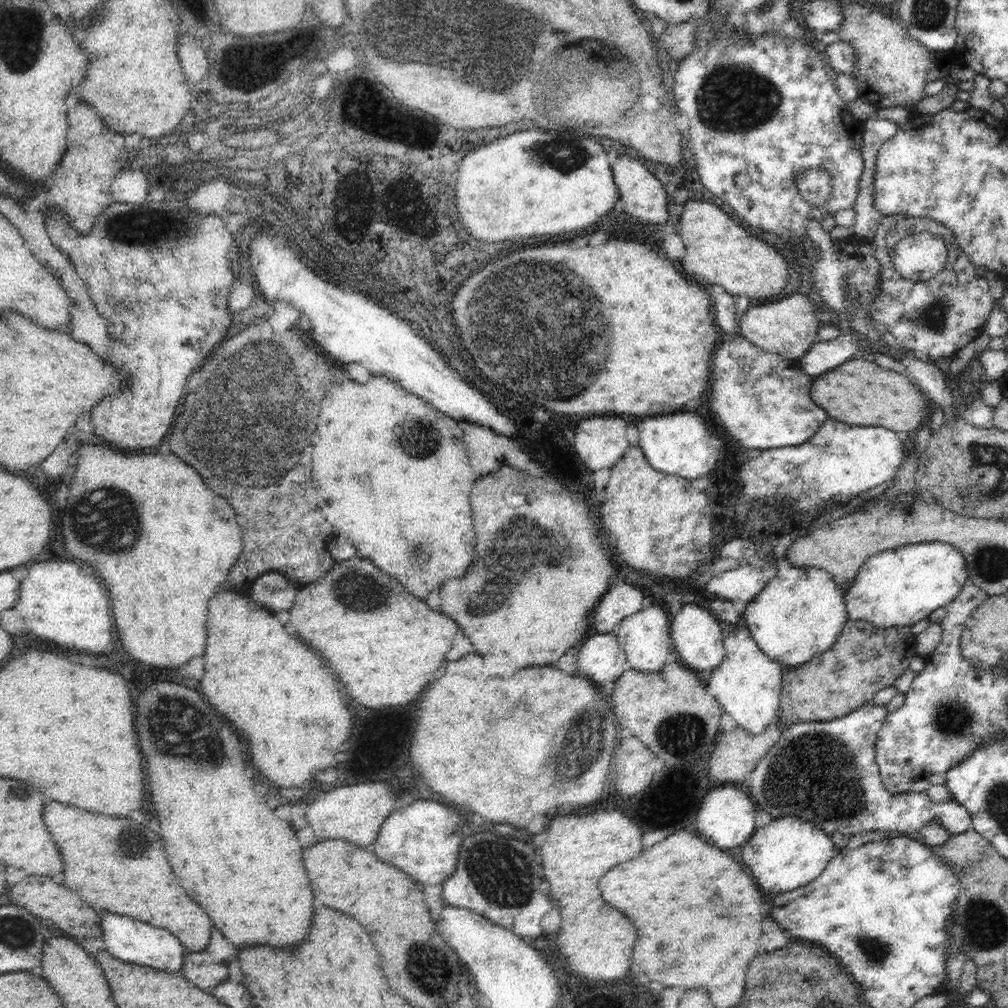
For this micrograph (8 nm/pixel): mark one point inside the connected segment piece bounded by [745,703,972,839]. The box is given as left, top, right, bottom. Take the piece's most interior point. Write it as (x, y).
(825, 773)

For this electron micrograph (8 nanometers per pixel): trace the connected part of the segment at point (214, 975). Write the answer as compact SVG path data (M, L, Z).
M207 951L184 953L181 974L202 990L211 990L228 978L226 964L216 964Z

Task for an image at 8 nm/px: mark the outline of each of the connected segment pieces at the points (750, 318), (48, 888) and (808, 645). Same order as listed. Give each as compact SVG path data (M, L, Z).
M790 294L778 302L749 306L739 317L737 333L766 352L779 354L798 362L799 358L802 358L819 340L819 330L823 324L816 317L818 310L816 298L808 298L804 294Z
M26 876L21 882L15 884L9 891L10 904L26 909L32 916L45 920L52 920L54 926L60 928L63 934L76 938L78 941L88 940L101 936L99 928L100 914L86 906L73 890L63 884L55 884L44 876Z
M778 560L777 568L778 576L746 605L743 624L768 658L789 669L826 652L842 634L848 617L844 592L825 570L790 566L786 560Z

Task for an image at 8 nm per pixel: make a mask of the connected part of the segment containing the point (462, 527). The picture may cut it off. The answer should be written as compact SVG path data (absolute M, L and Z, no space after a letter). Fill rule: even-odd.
M372 376L368 384L343 379L330 386L322 402L318 438L320 442L312 454L318 504L334 530L346 534L360 558L371 560L422 601L428 601L429 595L448 578L466 575L476 544L470 495L477 478L469 463L464 433L454 418L440 414L424 399L404 392L386 377Z

